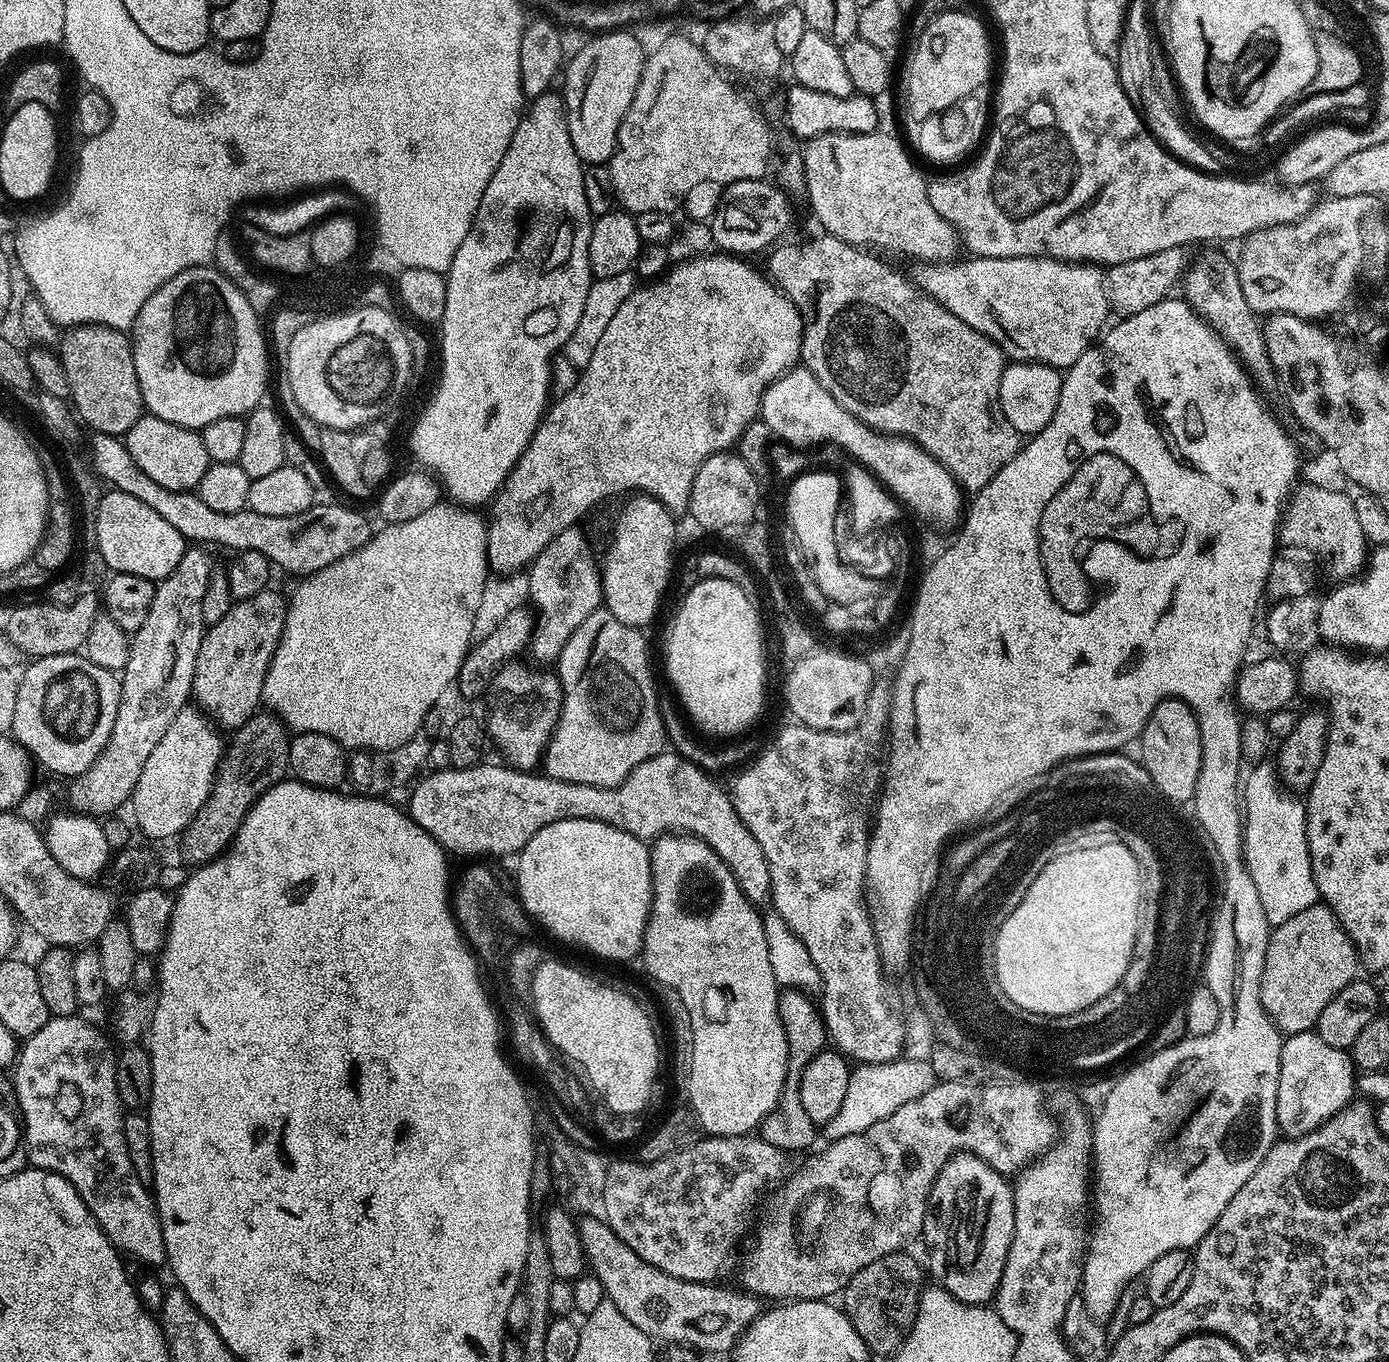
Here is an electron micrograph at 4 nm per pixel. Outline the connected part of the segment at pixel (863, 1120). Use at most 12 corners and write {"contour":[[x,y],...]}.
{"contour":[[926,1058],[852,1071],[827,1141],[869,1129],[938,1082]]}

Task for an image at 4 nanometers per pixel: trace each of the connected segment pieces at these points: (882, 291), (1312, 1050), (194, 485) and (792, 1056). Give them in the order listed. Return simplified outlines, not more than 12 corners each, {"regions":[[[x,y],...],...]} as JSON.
{"regions":[[[820,234],[766,272],[838,406],[965,493],[1022,447],[1003,350]],[[1315,1030],[1282,1043],[1276,1126],[1305,1136],[1357,1095],[1352,1057]],[[151,414],[130,426],[130,458],[166,490],[199,489],[199,431]],[[797,988],[778,995],[788,1077],[758,1134],[789,1154],[818,1138],[798,1095],[802,1070],[825,1051],[817,1001]]]}

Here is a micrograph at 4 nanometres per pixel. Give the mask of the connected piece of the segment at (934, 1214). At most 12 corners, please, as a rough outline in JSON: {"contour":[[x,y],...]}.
{"contour":[[958,1152],[928,1195],[939,1287],[991,1305],[1014,1238],[1013,1185]]}

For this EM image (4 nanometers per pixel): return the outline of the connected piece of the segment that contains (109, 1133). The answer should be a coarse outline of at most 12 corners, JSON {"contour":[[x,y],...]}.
{"contour":[[52,1016],[11,1073],[31,1167],[86,1202],[108,1241],[163,1265],[130,1166],[117,1053]]}

